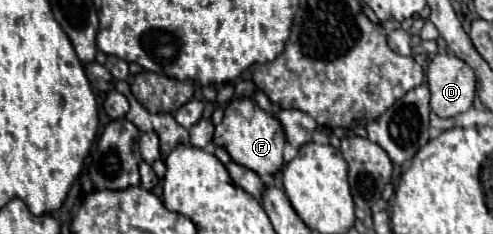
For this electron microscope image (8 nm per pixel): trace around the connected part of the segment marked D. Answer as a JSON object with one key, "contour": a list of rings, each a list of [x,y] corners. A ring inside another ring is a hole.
{"contour":[[[436,55],[426,71],[430,109],[438,117],[456,117],[472,107],[476,77],[468,63],[456,55]]]}

